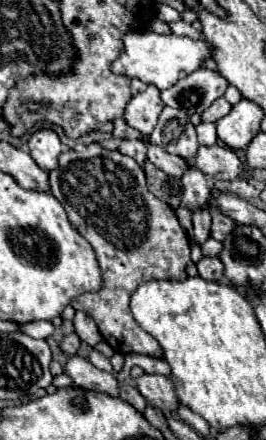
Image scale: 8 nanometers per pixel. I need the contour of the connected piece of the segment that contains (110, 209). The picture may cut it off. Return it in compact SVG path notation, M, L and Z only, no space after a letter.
M91 143L85 151L67 151L59 157L59 167L49 173L51 193L65 207L69 221L93 245L103 271L103 289L83 293L71 301L77 311L85 311L97 323L105 341L121 355L141 353L161 357L163 349L131 315L131 293L153 279L187 279L185 269L193 265L191 243L177 221L175 211L157 199L145 183L145 171L127 155L107 151Z

